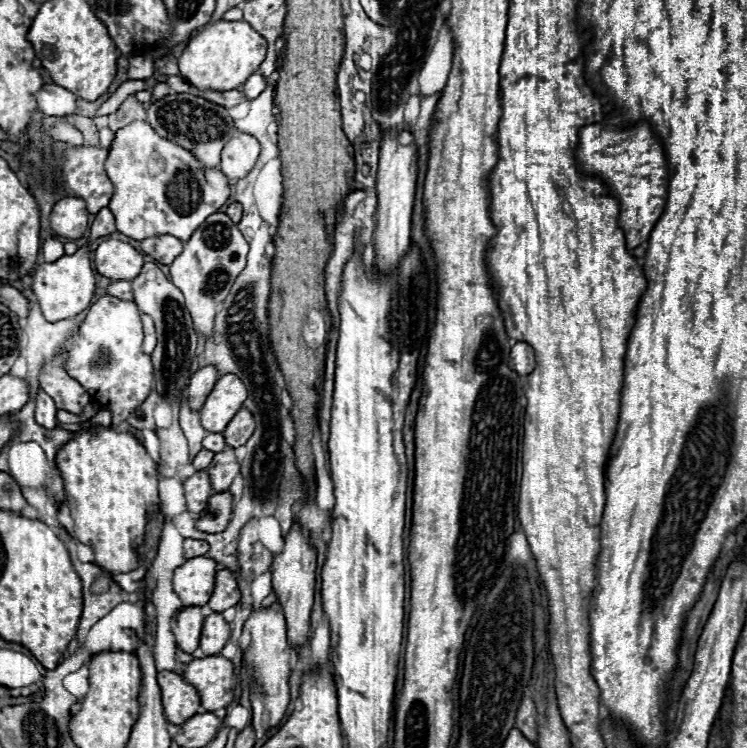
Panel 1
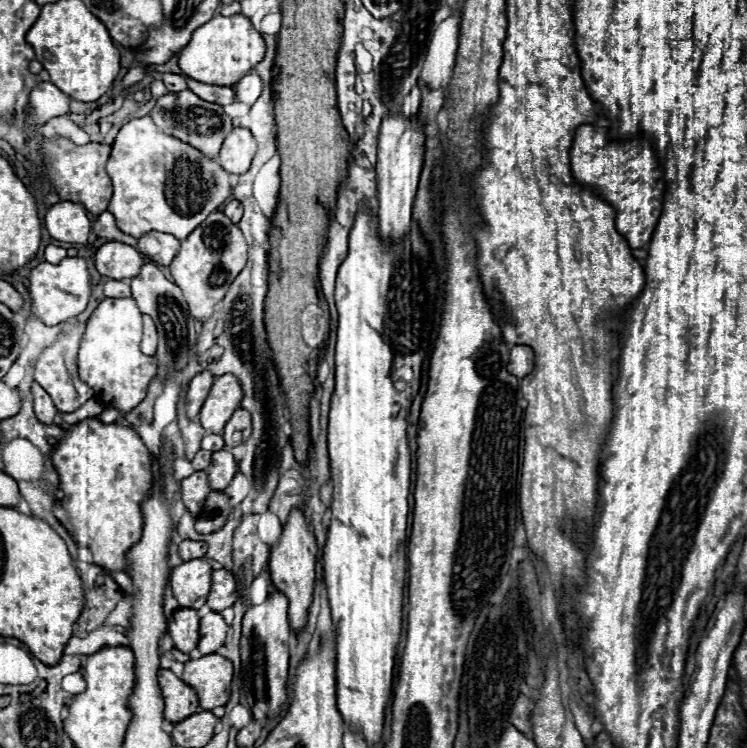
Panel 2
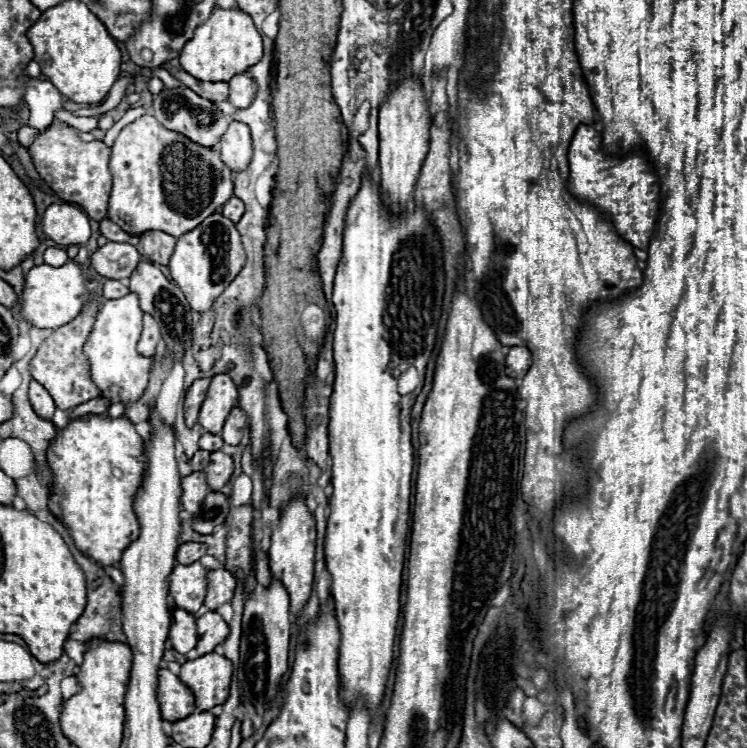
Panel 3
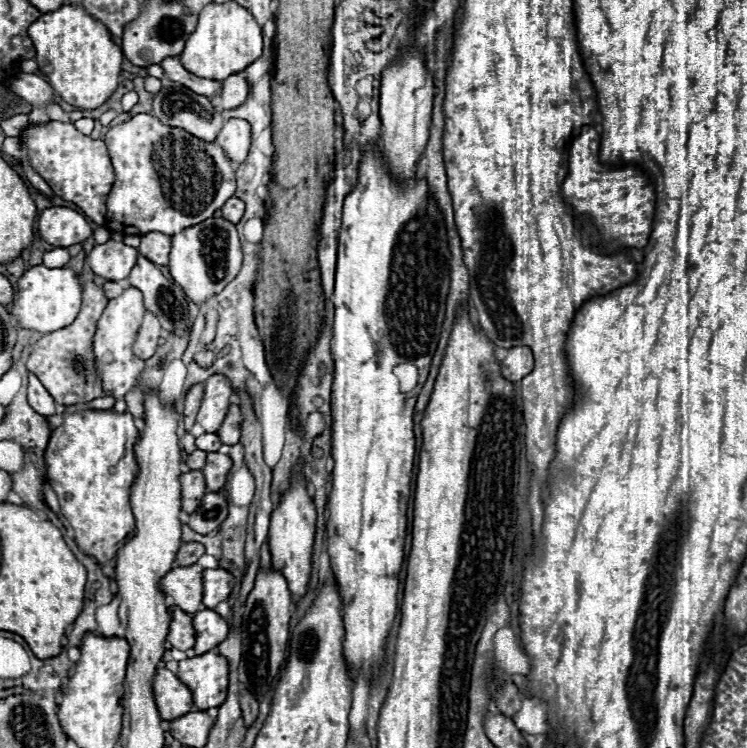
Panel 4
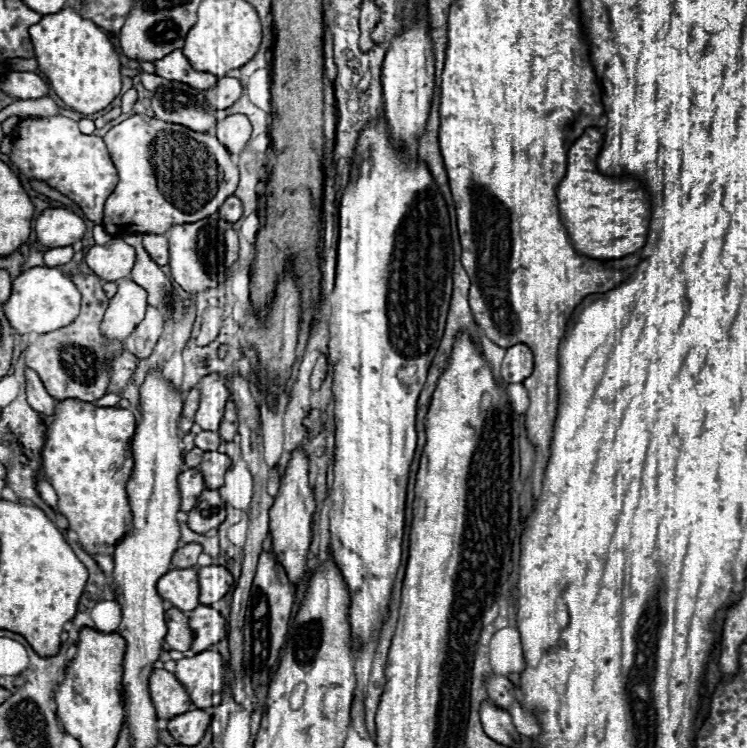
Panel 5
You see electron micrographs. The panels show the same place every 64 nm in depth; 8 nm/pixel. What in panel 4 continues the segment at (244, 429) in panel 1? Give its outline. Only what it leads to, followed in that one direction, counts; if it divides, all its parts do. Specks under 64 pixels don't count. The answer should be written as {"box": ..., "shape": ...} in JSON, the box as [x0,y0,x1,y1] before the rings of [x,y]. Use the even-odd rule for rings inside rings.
{"box":[216,404,242,446],"shape":[[[230,404],[228,414],[226,414],[220,430],[216,432],[224,444],[232,446],[232,444],[236,444],[240,440],[240,422],[242,422],[240,408],[236,404]]]}

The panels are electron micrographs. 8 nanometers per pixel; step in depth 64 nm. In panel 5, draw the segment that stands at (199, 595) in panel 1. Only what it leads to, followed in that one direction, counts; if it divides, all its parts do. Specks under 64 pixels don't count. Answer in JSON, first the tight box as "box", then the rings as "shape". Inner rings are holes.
{"box":[158,568,200,612],"shape":[[[186,568],[186,570],[170,570],[168,574],[164,574],[158,580],[158,594],[162,596],[162,600],[170,602],[174,608],[182,610],[182,612],[190,612],[194,610],[200,602],[198,602],[198,574],[194,568]]]}

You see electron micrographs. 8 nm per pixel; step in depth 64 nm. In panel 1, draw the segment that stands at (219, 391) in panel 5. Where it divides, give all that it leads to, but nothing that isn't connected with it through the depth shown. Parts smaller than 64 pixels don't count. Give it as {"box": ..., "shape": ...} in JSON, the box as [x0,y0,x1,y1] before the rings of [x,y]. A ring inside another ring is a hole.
{"box":[200,374,248,432],"shape":[[[234,374],[220,376],[214,390],[210,392],[208,400],[200,410],[202,426],[208,432],[224,432],[232,416],[242,408],[246,396],[248,392],[238,376]]]}

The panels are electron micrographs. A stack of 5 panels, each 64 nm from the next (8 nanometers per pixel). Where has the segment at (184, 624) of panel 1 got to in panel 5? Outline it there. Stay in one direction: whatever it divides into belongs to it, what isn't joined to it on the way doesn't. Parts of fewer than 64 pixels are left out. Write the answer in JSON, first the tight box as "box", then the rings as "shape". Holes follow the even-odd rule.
{"box":[164,608,192,652],"shape":[[[170,608],[166,614],[168,614],[168,634],[164,642],[172,650],[186,652],[192,644],[192,630],[188,628],[188,618],[178,608]]]}

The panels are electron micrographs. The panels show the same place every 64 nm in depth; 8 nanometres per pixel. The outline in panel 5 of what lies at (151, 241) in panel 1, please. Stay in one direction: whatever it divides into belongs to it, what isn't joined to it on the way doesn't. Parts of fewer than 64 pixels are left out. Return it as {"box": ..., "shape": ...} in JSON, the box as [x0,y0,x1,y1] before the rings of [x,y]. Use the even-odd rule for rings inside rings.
{"box":[142,234,168,266],"shape":[[[144,234],[142,240],[146,252],[152,256],[152,260],[156,260],[156,264],[166,266],[168,264],[168,240],[160,234]]]}

